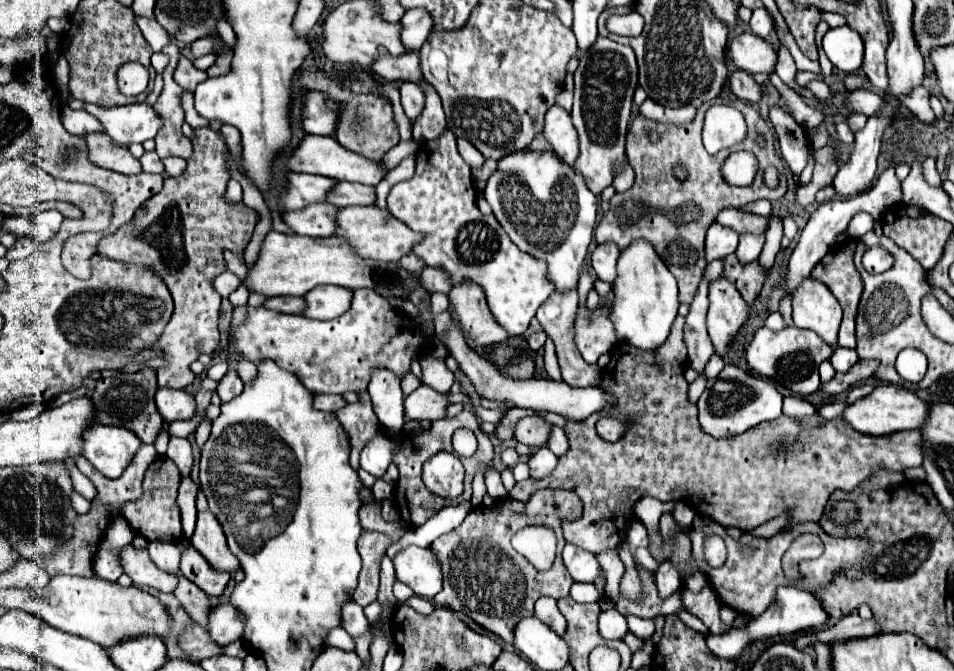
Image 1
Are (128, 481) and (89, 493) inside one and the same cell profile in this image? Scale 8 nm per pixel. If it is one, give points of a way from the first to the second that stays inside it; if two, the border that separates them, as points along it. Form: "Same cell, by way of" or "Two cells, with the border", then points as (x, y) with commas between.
Two cells, with the border (74, 459), (76, 467), (80, 470), (80, 473), (83, 473), (96, 486), (96, 500)

